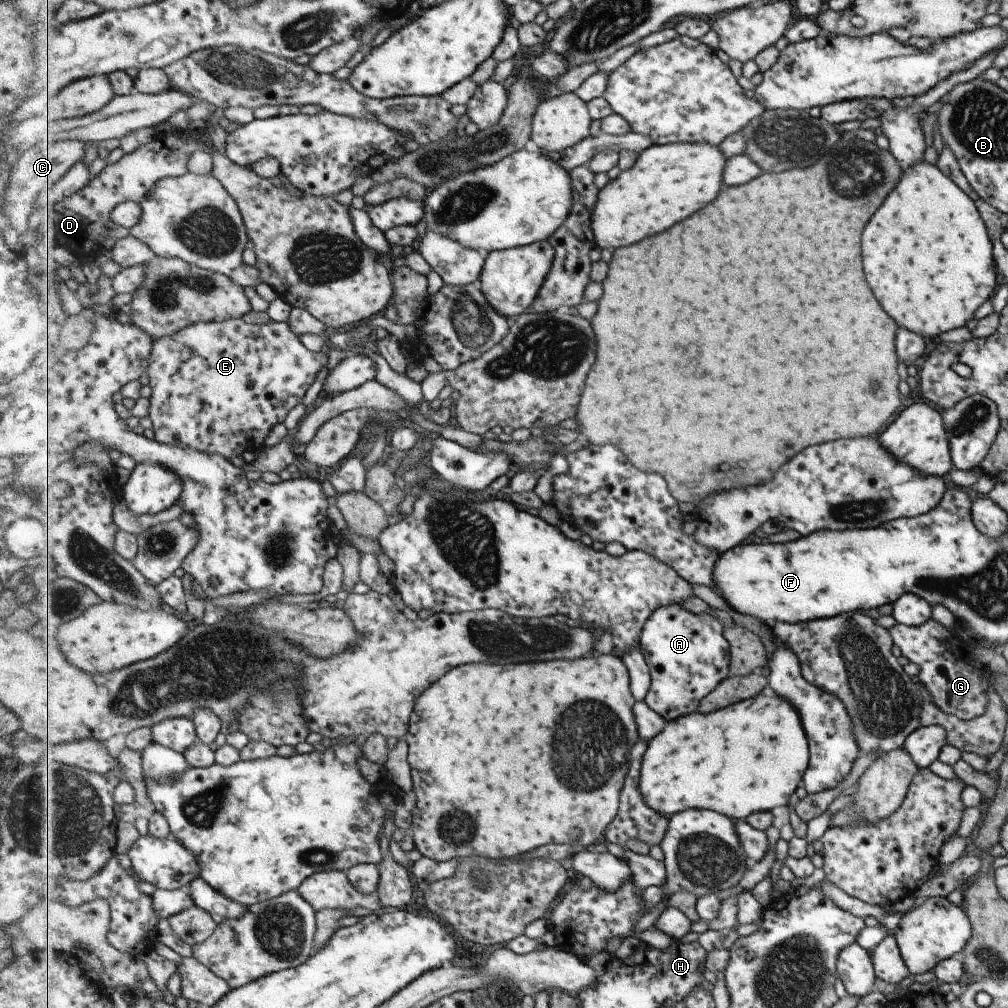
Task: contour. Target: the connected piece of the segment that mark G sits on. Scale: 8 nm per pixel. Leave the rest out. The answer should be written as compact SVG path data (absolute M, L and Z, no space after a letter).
M930 619L917 627L896 623L888 632L892 644L901 651L901 655L919 667L918 684L928 691L929 700L941 712L968 721L985 710L988 701L988 671L965 648L964 642L953 632L953 628L943 628Z

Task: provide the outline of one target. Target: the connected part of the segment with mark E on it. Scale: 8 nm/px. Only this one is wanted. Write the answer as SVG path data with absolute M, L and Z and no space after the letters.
M229 319L228 321L208 323L197 323L183 330L177 331L174 335L156 339L152 350L152 355L147 360L147 374L149 384L152 388L150 396L150 420L153 422L152 430L155 432L155 439L166 445L181 446L183 448L195 449L196 451L209 454L220 454L227 458L241 456L243 452L256 453L265 444L269 432L273 426L279 422L283 423L286 416L297 405L304 402L305 395L318 379L319 373L323 371L329 362L329 356L323 350L313 352L303 346L299 340L299 335L293 332L291 325L276 321L269 321L267 324L248 324L242 319Z

